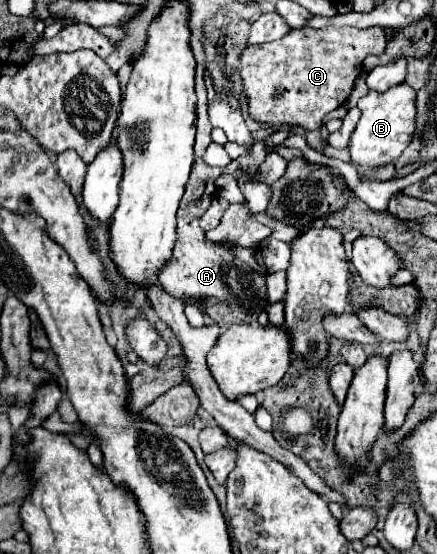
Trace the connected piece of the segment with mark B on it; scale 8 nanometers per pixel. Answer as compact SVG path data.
M397 84L387 92L369 90L357 104L361 110L361 120L351 136L349 152L357 166L377 168L389 164L401 156L401 152L409 146L415 134L415 90L409 84Z

